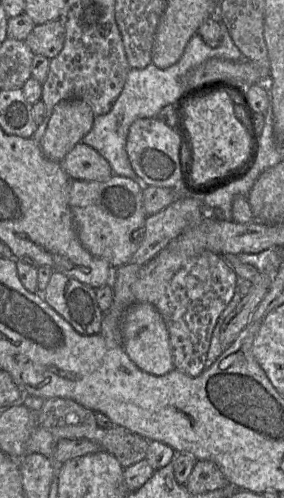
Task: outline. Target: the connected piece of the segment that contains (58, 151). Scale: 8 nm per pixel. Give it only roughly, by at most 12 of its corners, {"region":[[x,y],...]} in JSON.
{"region":[[81,99],[55,105],[39,143],[61,162],[93,127]]}

